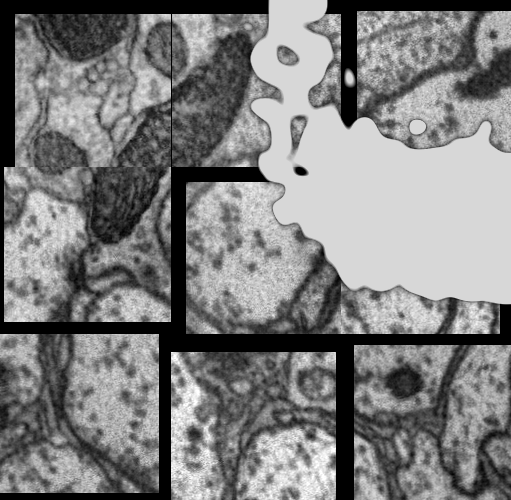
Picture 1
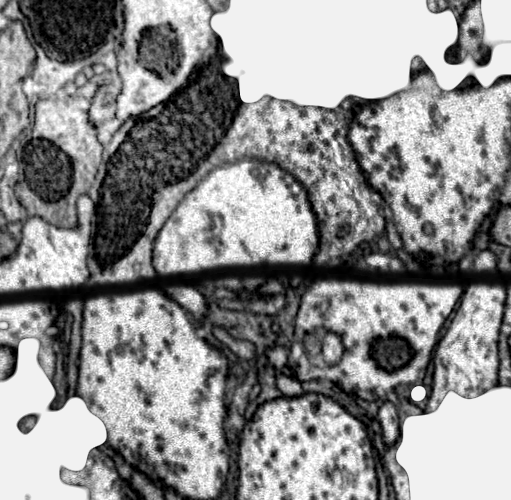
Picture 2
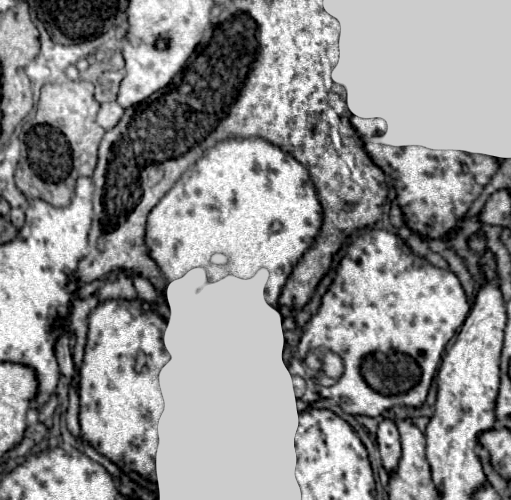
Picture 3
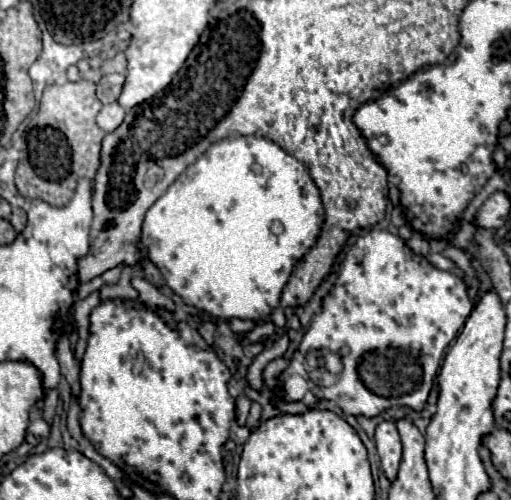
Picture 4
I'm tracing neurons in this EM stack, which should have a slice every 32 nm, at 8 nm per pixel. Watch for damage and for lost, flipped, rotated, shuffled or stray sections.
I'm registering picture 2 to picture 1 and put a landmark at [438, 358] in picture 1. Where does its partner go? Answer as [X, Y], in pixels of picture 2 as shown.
[425, 325]

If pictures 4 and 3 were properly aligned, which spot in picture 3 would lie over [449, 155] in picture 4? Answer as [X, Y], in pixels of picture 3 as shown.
[449, 155]

